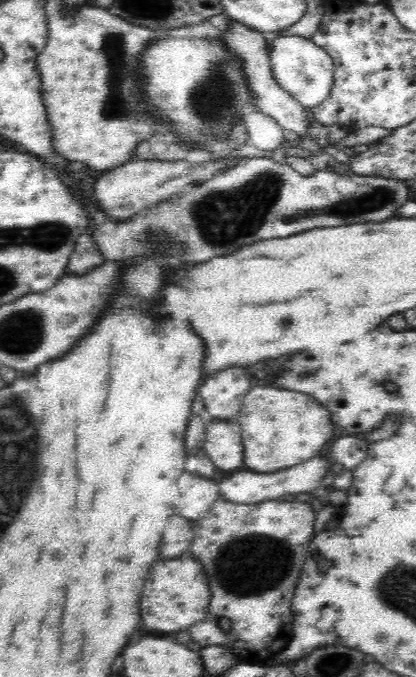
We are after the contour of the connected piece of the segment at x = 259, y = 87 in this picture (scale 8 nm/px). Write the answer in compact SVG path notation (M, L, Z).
M226 17L226 18L228 18L228 20L232 20L232 30L230 30L230 34L226 34L226 36L224 36L224 42L226 42L226 45L228 45L228 48L232 50L232 53L234 53L234 55L236 55L238 59L240 59L240 63L242 63L242 67L244 67L244 73L246 73L246 79L248 79L248 87L250 87L250 91L252 91L252 97L254 97L254 100L252 100L252 104L254 105L255 110L262 111L264 112L264 114L270 115L270 117L274 118L274 120L276 120L276 122L284 130L292 130L292 132L296 132L298 136L301 136L301 138L298 140L307 140L308 137L306 134L308 134L308 128L310 128L310 122L308 121L310 120L310 114L306 112L306 107L302 106L288 91L284 90L284 88L282 88L280 84L278 84L278 81L274 78L274 75L271 69L271 60L270 60L270 55L269 55L270 51L268 49L268 41L266 41L266 38L264 38L264 36L262 36L262 32L255 31L252 29L248 30L248 27L245 24L242 24L241 22L238 22L234 19L230 19L229 17Z

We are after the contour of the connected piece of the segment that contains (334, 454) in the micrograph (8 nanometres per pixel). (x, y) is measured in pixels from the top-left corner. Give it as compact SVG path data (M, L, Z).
M342 435L332 440L330 460L338 462L344 469L353 470L367 456L368 443L356 435Z

